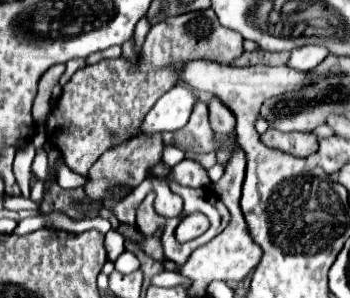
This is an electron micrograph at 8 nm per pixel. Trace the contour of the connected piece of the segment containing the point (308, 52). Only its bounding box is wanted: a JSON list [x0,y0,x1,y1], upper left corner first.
[288,45,328,71]

